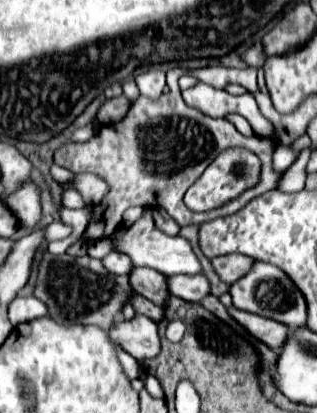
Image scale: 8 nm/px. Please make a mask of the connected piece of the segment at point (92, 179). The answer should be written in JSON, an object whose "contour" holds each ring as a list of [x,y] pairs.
{"contour":[[[81,173],[77,175],[73,185],[65,185],[65,187],[73,187],[77,191],[81,191],[83,199],[87,205],[97,205],[101,203],[101,199],[109,193],[109,185],[97,177],[97,175],[89,175],[89,173]]]}

